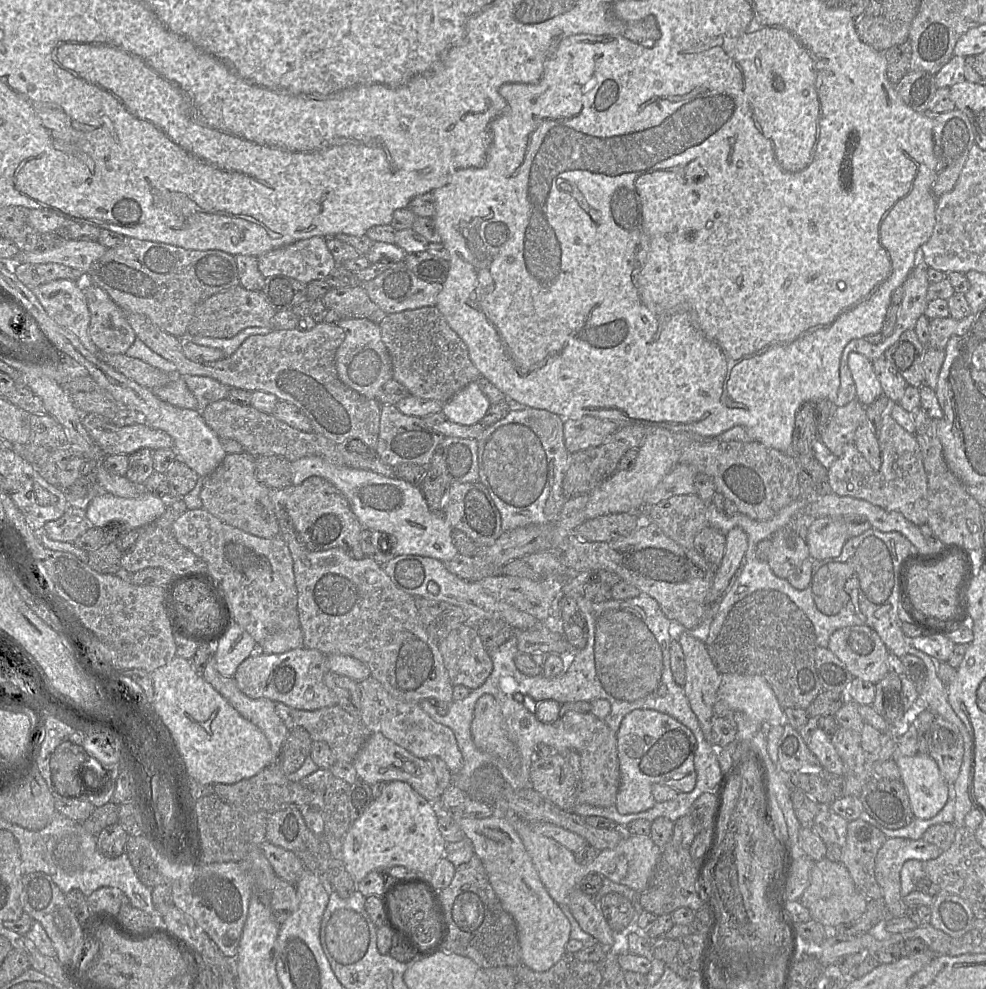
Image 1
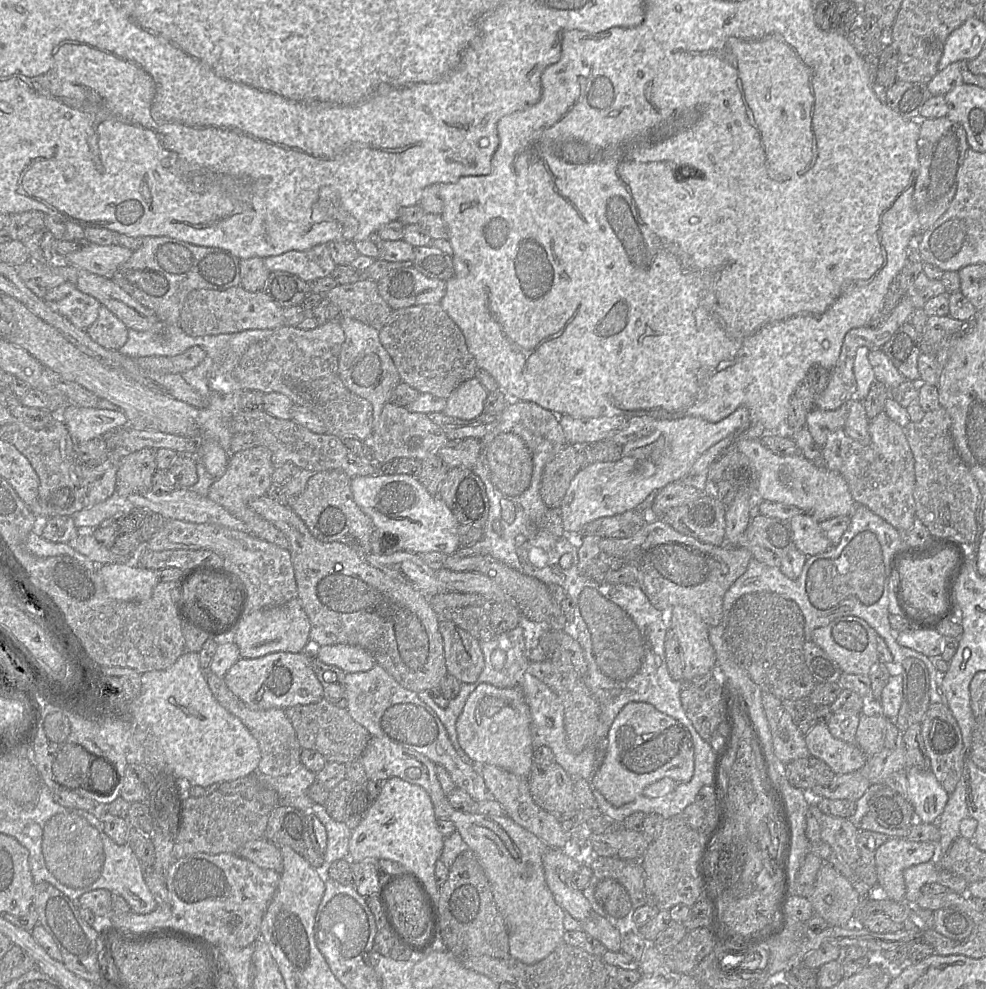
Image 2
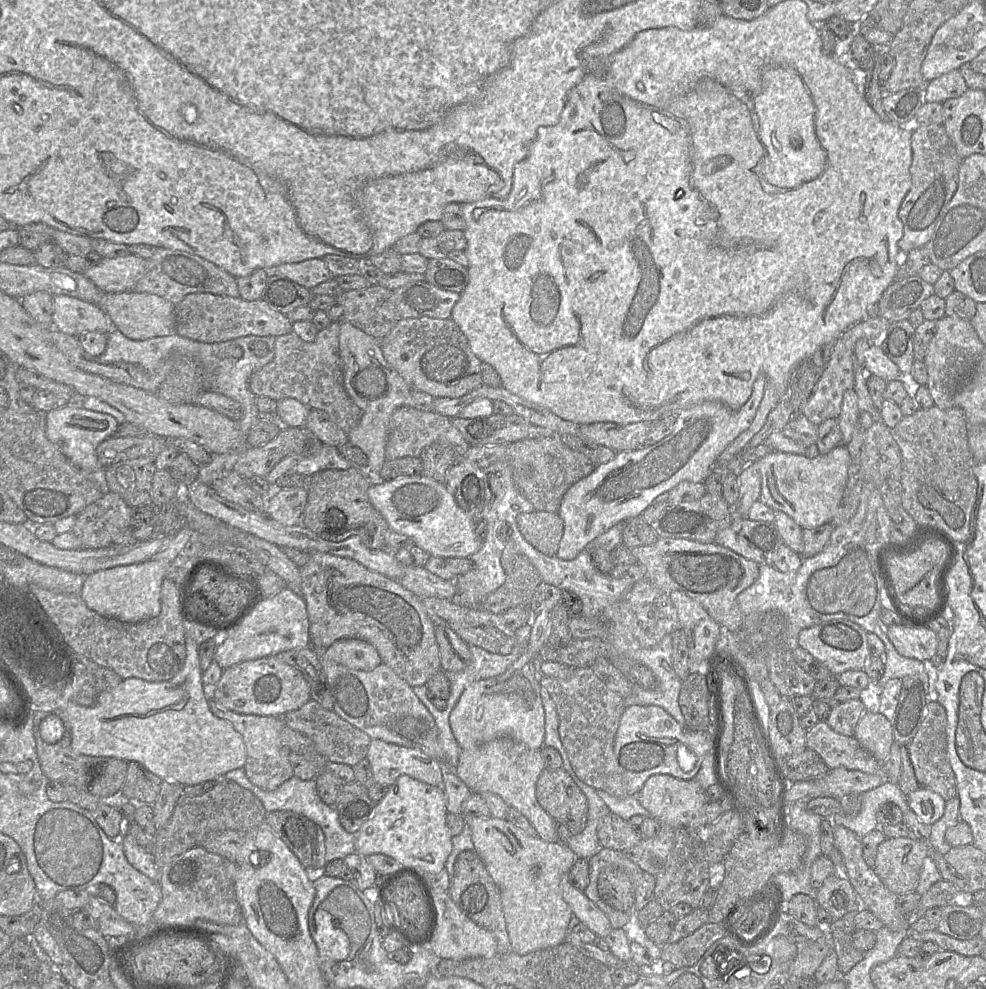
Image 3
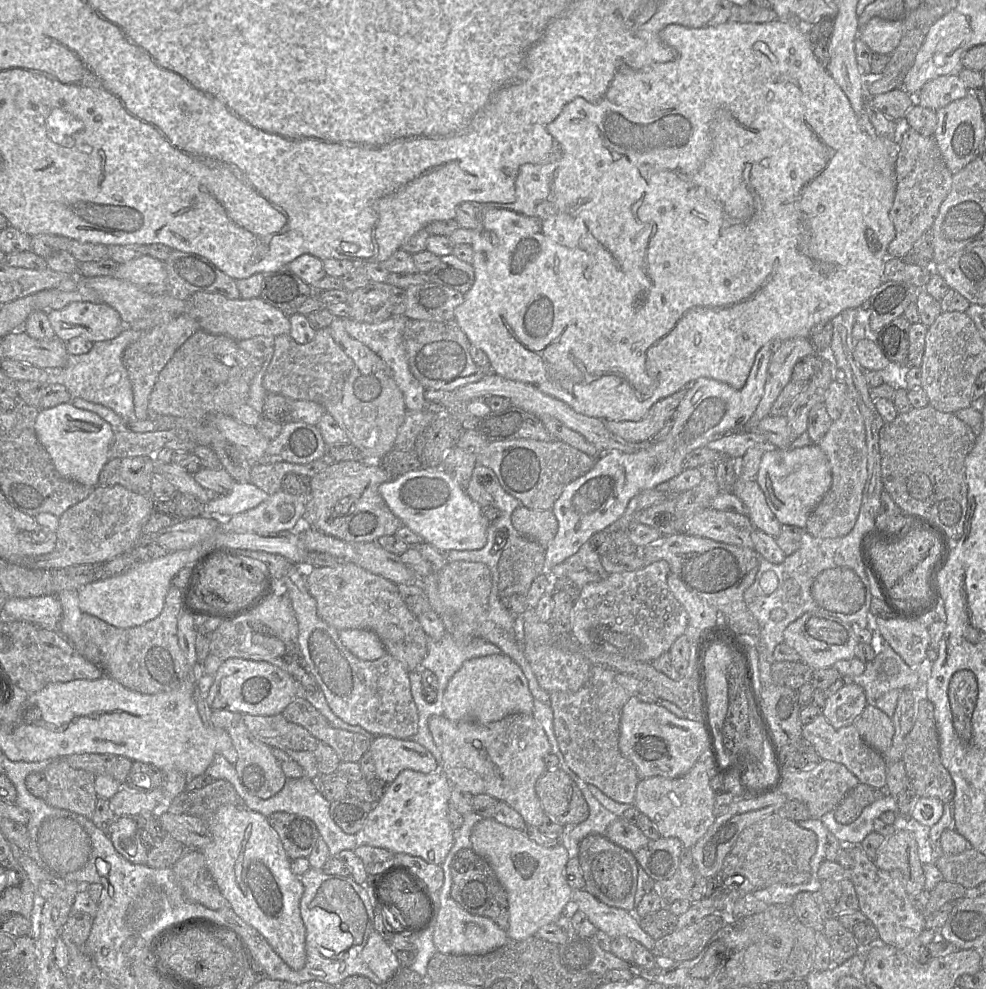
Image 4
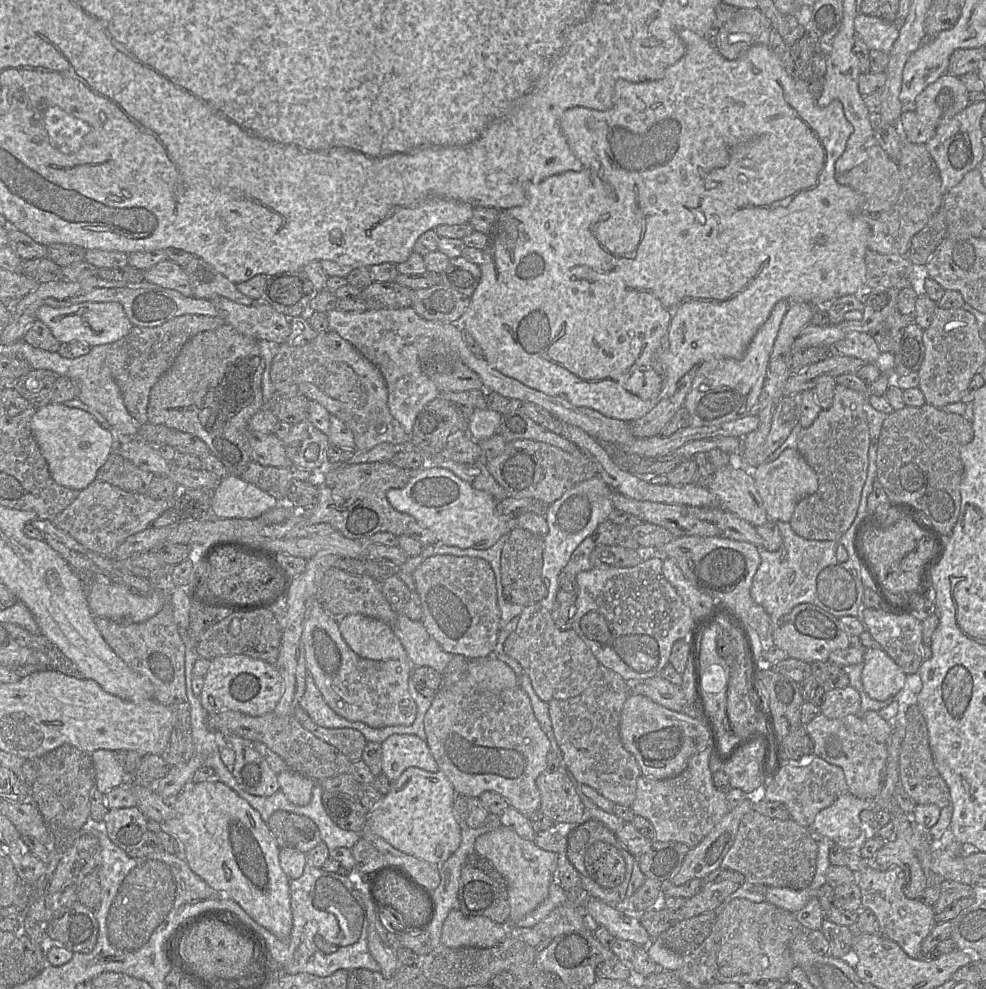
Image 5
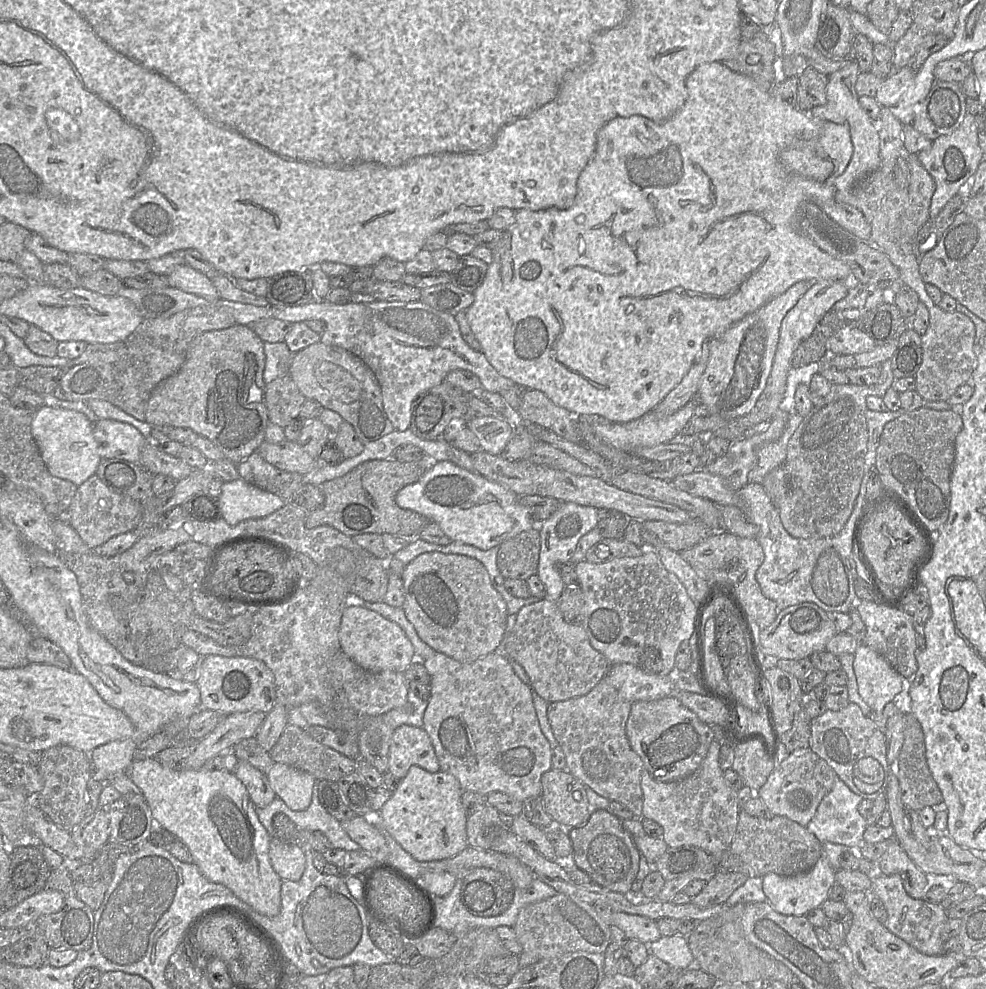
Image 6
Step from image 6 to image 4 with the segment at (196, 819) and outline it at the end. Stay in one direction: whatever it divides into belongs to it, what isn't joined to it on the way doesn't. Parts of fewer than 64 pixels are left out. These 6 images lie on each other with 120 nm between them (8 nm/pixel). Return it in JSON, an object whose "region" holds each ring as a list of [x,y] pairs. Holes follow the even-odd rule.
{"region":[[[224,805],[208,818],[207,825],[212,835],[212,842],[200,851],[221,894],[230,903],[233,911],[261,933],[291,969],[301,970],[306,963],[306,928],[299,908],[304,887],[300,877],[291,871],[292,860],[287,856],[278,834],[269,825],[268,818],[246,807]]]}

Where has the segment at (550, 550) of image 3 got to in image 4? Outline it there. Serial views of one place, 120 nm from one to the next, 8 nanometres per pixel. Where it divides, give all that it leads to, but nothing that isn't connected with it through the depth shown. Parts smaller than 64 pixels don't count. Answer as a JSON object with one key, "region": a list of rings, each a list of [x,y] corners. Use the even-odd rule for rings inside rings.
{"region":[[[520,506],[512,513],[511,520],[516,531],[523,536],[536,541],[544,549],[546,549],[558,531],[558,521],[552,510],[532,510]]]}

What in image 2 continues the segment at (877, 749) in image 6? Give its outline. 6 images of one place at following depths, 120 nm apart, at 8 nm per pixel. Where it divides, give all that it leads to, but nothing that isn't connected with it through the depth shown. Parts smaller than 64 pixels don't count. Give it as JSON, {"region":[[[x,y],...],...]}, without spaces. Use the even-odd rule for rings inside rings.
{"region":[[[817,724],[805,737],[811,756],[824,761],[836,775],[861,769],[868,756],[855,743],[834,737],[826,724]]]}

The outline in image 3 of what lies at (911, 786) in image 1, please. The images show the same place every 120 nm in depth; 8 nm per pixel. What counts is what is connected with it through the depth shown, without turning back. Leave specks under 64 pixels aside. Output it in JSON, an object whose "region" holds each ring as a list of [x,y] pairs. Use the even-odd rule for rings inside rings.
{"region":[[[921,786],[908,795],[909,807],[919,820],[928,826],[943,816],[945,803],[942,796]]]}

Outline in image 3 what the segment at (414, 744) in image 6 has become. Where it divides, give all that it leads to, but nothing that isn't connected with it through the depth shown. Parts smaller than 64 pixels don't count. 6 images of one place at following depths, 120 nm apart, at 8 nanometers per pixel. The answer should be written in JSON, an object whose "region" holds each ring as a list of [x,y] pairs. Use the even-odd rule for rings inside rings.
{"region":[[[372,739],[367,752],[374,782],[391,786],[399,776],[408,775],[426,784],[442,787],[442,764],[422,751]]]}

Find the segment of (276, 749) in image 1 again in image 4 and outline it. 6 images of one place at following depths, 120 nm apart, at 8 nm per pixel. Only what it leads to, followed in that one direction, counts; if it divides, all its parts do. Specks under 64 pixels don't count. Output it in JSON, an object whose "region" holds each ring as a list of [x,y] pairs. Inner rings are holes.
{"region":[[[212,710],[210,725],[216,729],[224,730],[230,736],[233,747],[237,752],[237,762],[234,766],[241,784],[249,794],[261,799],[269,799],[284,787],[287,777],[273,756],[271,747],[252,736],[241,713]]]}

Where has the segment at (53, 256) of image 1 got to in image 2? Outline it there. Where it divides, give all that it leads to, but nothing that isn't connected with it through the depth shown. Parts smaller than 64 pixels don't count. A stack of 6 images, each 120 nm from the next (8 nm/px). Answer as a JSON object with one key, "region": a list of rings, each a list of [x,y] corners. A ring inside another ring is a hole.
{"region":[[[85,243],[79,249],[66,255],[66,262],[90,273],[112,278],[118,267],[127,261],[132,250],[120,244],[98,245]]]}

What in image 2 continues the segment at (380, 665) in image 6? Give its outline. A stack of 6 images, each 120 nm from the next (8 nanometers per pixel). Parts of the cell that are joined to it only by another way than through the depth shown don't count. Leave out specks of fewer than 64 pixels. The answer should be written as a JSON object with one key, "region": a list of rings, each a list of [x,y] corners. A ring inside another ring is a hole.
{"region":[[[347,644],[319,647],[316,651],[316,657],[325,664],[336,666],[346,674],[366,672],[377,665],[369,652]]]}

